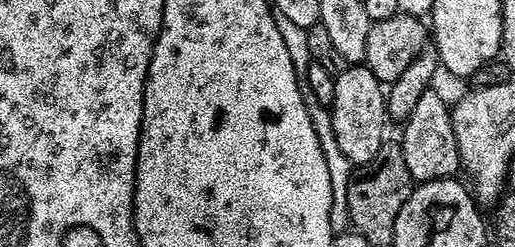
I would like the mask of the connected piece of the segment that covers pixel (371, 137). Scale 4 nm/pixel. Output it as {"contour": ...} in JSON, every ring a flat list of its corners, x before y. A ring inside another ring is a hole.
{"contour":[[363,63,350,64,339,76,333,78,335,99,331,106,336,142,353,167,371,163,379,147,385,144,387,114,385,111,386,90,383,82,375,79,373,72]]}

